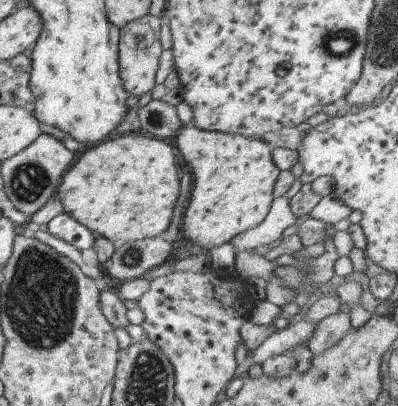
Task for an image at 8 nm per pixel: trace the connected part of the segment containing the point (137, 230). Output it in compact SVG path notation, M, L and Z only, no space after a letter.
M122 134L88 148L64 172L57 188L64 213L112 242L142 240L166 232L180 196L174 148L152 135Z

